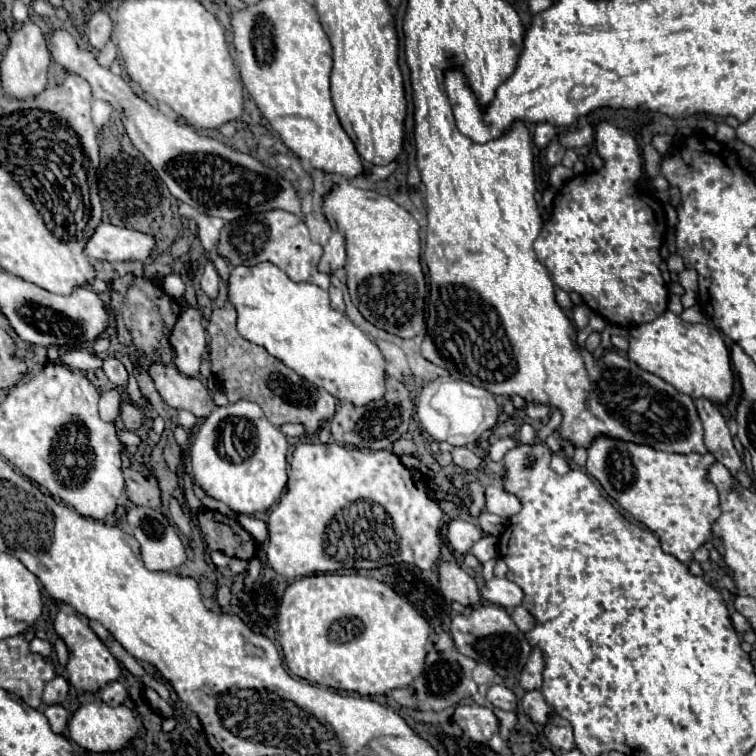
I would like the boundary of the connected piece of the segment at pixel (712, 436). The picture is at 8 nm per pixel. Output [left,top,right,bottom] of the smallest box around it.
[696,399,742,473]

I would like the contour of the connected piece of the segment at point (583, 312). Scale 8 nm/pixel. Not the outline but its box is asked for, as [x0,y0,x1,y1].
[572,307,590,331]

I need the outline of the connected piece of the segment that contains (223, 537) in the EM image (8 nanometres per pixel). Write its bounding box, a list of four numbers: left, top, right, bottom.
[198,509,256,559]

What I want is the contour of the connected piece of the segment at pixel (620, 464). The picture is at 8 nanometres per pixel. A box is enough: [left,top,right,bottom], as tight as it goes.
[586,435,720,563]

